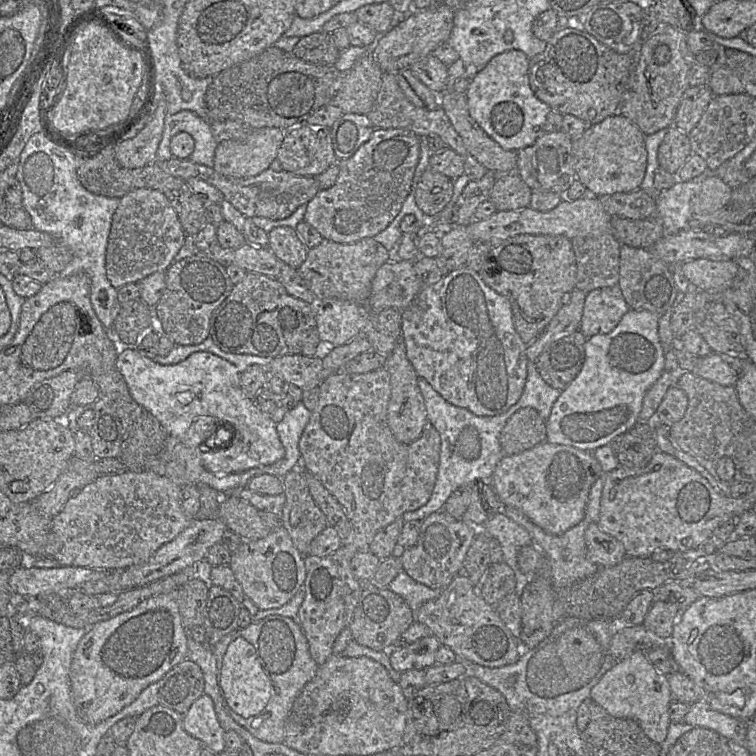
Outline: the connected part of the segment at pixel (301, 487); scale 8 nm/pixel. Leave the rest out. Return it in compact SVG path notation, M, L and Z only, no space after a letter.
M301 467L290 470L282 483L286 496L282 526L298 551L307 556L312 540L328 527L326 516L313 500Z

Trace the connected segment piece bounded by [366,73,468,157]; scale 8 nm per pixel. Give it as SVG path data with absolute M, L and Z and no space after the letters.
M384 73L381 86L371 111L366 115L373 127L376 128L398 128L408 130L418 137L439 136L448 148L456 151L461 156L468 155L464 143L454 129L444 110L439 107L435 110L427 110L411 103L397 81L396 73Z

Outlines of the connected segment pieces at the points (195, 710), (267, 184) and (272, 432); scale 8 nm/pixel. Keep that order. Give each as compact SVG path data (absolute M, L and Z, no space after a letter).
M200 696L183 717L183 729L202 742L202 747L219 754L225 750L224 729L221 727L212 699Z
M172 157L167 161L157 161L158 165L168 174L183 180L197 178L206 181L219 189L224 199L230 202L247 218L255 216L272 220L282 220L292 215L302 204L307 204L319 191L316 177L299 176L285 170L276 172L270 168L260 174L248 178L224 176L213 167L197 164L189 159Z
M126 348L118 355L118 358L116 360L116 368L119 371L119 373L124 377L131 397L138 404L140 404L146 410L148 410L159 421L159 423L161 424L162 428L165 430L167 435L175 438L184 436L184 434L192 424L194 418L197 418L199 416L205 416L205 415L211 415L212 417L215 417L220 422L222 422L222 429L227 428L229 430L232 439L231 441L225 442L224 445L220 444L220 446L218 446L218 442L215 442L213 443L215 448L209 448L209 449L205 447L202 448L200 457L201 457L201 462L204 468L206 469L206 471L211 472L213 474L229 474L235 472L244 472L252 468L273 464L284 457L285 449L277 433L277 429L276 429L277 423L272 420L271 414L261 411L257 407L254 400L249 399L248 397L245 396L241 388L241 374L238 372L237 368L229 361L215 354L212 354L211 352L199 351L199 352L194 352L188 358L186 358L185 360L177 364L162 365L155 362L152 358L149 358L141 354L137 348Z

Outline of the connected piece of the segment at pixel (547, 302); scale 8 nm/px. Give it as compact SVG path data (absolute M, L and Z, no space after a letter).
M520 234L491 246L478 273L488 287L509 300L515 329L522 341L530 345L575 288L577 265L569 238Z

